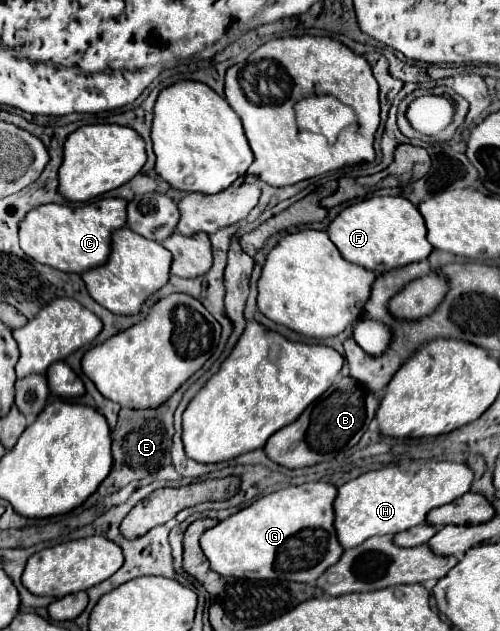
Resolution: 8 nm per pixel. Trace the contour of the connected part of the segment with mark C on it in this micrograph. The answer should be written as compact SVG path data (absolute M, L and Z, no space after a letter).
M96 199L80 207L66 205L40 205L32 209L20 223L20 247L32 259L50 265L64 273L82 273L100 267L110 255L112 233L126 225L124 199Z

